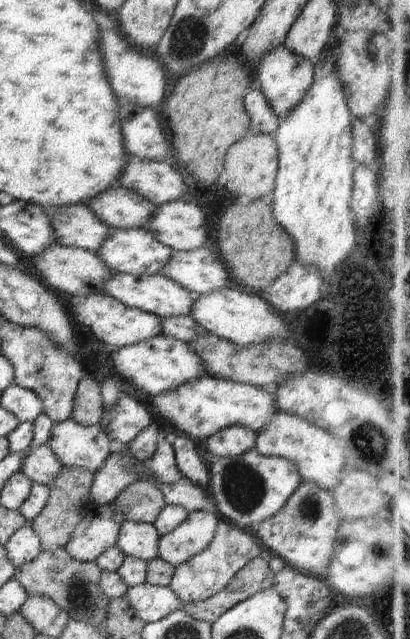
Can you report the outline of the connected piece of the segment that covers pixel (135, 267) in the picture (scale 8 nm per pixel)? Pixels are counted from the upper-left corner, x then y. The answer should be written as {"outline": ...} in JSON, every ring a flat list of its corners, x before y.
{"outline":[[110,227,107,238,94,253,100,256,110,271,114,273,122,272,148,276,159,273,160,268,163,268,171,260,173,249,160,243,144,227,126,229]]}

